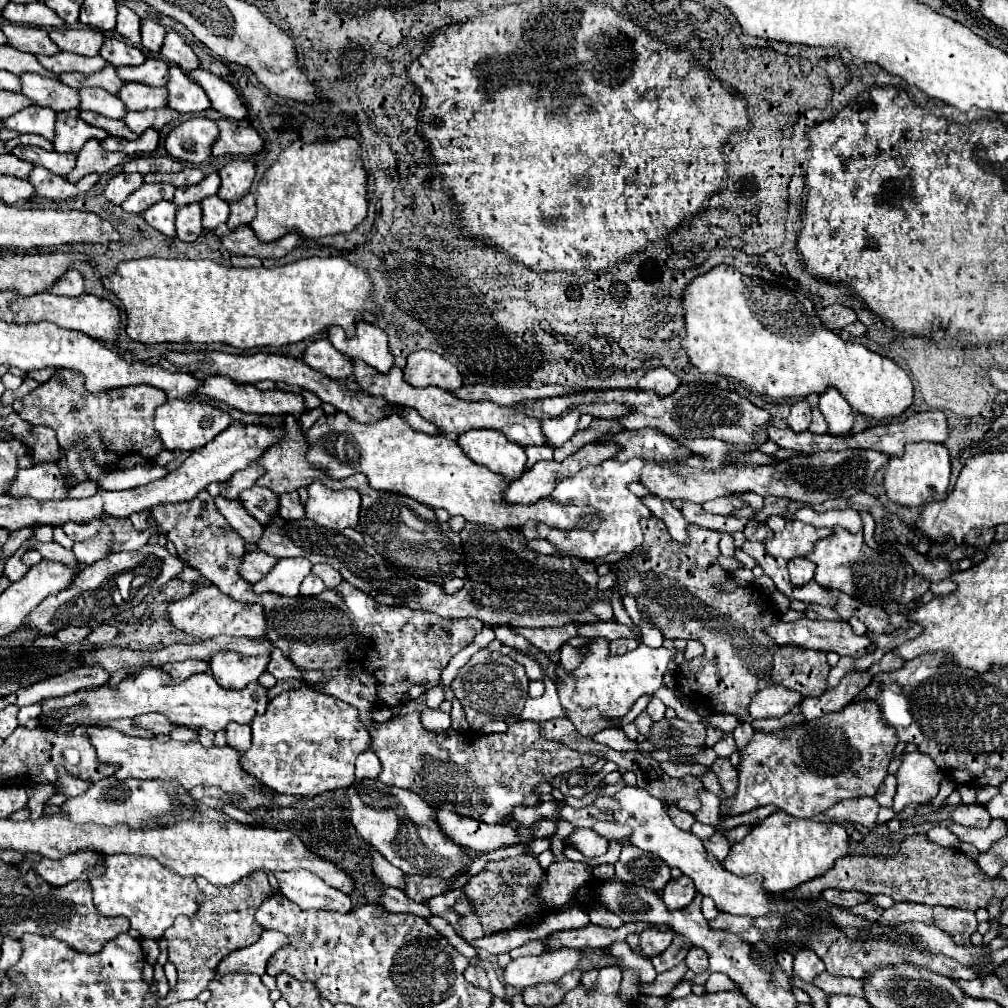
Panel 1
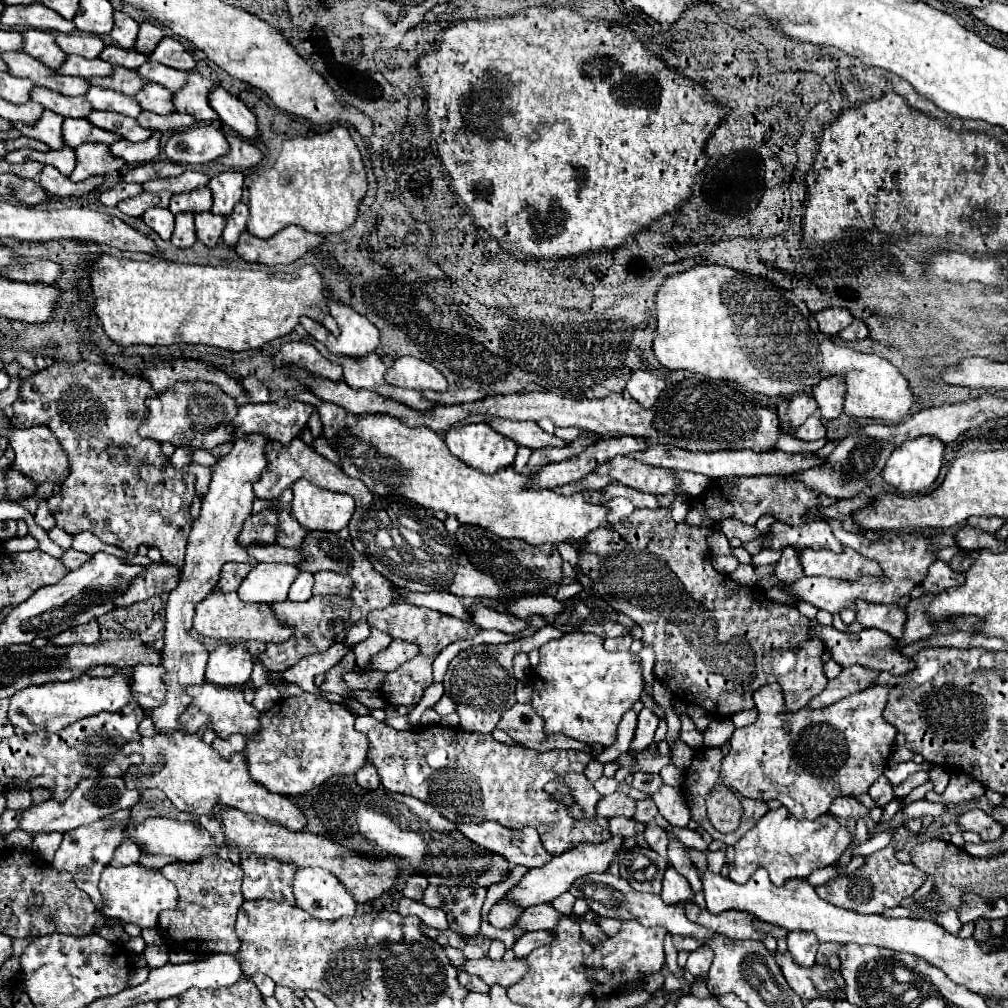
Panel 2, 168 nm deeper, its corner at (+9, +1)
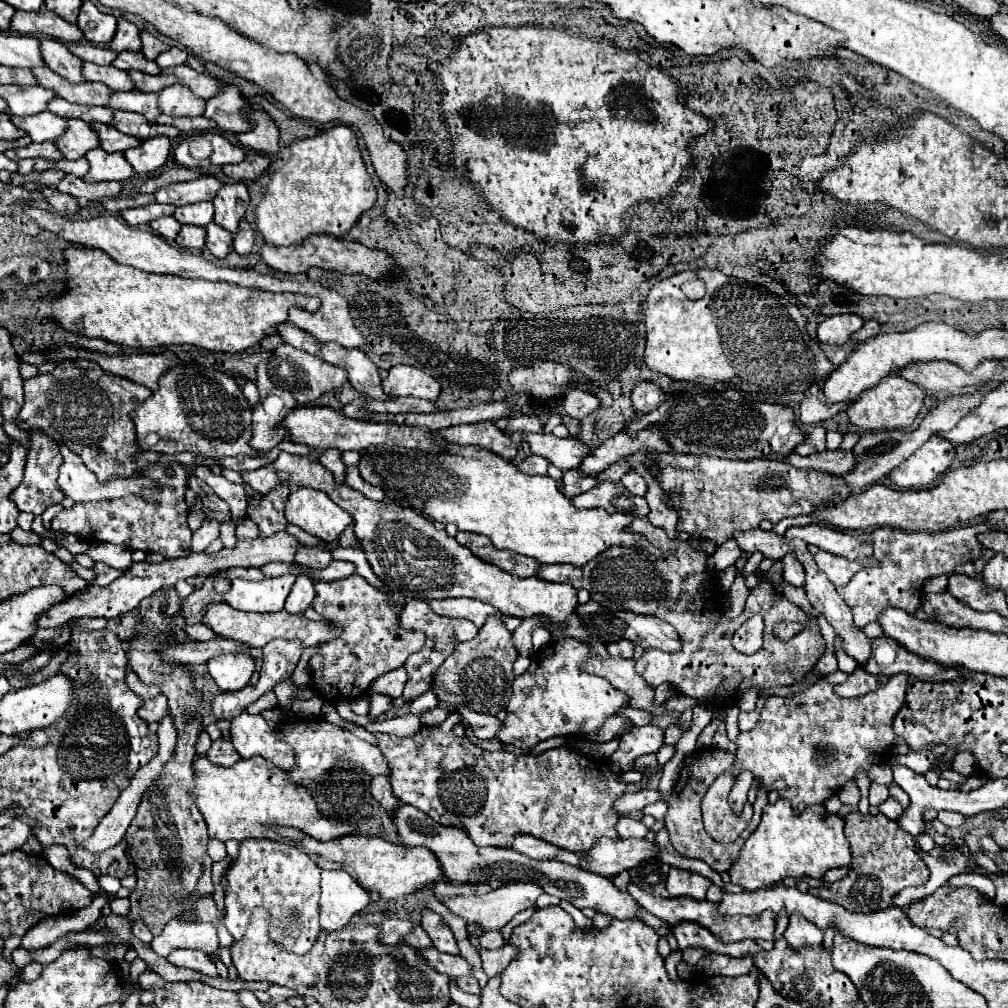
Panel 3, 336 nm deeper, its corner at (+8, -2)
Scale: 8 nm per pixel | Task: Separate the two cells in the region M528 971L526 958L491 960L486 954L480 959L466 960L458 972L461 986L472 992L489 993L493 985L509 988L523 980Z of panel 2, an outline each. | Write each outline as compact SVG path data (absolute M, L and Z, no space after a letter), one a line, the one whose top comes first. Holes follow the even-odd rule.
M483 954L480 959L466 960L461 970L479 976L490 987L498 985L507 989L523 980L528 971L528 962L526 958L516 957L512 960L491 960Z
M459 970L458 980L461 986L467 988L467 990L477 993L489 993L490 986L486 982L483 982L479 976Z

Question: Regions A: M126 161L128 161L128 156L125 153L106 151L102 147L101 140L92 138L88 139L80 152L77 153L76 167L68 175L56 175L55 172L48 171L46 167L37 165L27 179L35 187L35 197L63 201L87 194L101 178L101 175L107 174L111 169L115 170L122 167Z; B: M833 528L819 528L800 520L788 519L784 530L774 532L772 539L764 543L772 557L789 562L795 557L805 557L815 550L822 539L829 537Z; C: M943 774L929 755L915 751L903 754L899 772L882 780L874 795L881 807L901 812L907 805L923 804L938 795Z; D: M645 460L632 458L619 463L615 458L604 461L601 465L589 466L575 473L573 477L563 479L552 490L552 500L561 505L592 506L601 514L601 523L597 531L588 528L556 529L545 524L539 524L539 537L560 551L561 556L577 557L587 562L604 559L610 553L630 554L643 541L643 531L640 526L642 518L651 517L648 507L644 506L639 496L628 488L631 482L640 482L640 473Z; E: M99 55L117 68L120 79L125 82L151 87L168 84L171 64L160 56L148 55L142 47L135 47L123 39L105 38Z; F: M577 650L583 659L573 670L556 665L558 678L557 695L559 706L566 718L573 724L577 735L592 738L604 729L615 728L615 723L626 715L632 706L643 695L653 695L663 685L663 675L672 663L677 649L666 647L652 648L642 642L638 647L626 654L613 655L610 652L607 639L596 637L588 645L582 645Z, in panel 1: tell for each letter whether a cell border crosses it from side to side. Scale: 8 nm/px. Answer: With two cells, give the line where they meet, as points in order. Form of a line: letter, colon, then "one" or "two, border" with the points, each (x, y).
A: two, border (64, 176), (71, 182), (75, 182), (90, 172), (96, 172), (100, 176)
B: one
C: two, border (896, 774), (896, 790), (892, 800), (893, 806)
D: one
E: two, border (148, 55), (140, 64), (124, 65), (117, 68)
F: one

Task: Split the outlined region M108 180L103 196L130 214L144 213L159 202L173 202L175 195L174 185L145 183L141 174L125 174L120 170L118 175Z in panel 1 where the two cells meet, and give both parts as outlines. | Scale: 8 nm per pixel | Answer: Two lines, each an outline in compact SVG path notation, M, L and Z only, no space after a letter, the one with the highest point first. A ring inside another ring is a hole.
M122 170L118 175L116 174L108 180L103 196L116 205L121 205L131 193L140 189L140 186L145 183L143 175L136 173L125 174Z
M143 183L143 186L140 186L140 189L137 189L134 193L131 193L121 203L121 206L127 213L141 214L156 203L164 201L173 202L174 195L174 185L167 183Z

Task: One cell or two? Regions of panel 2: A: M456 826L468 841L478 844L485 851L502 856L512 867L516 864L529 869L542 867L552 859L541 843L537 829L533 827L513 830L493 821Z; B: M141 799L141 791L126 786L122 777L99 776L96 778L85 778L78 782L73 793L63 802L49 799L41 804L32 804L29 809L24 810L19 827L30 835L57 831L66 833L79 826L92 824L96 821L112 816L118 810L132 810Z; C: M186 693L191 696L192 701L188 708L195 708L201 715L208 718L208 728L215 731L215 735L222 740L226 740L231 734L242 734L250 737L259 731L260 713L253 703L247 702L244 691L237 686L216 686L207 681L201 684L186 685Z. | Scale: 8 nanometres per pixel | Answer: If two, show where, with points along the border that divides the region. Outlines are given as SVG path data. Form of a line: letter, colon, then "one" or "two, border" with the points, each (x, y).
A: one
B: one
C: one

